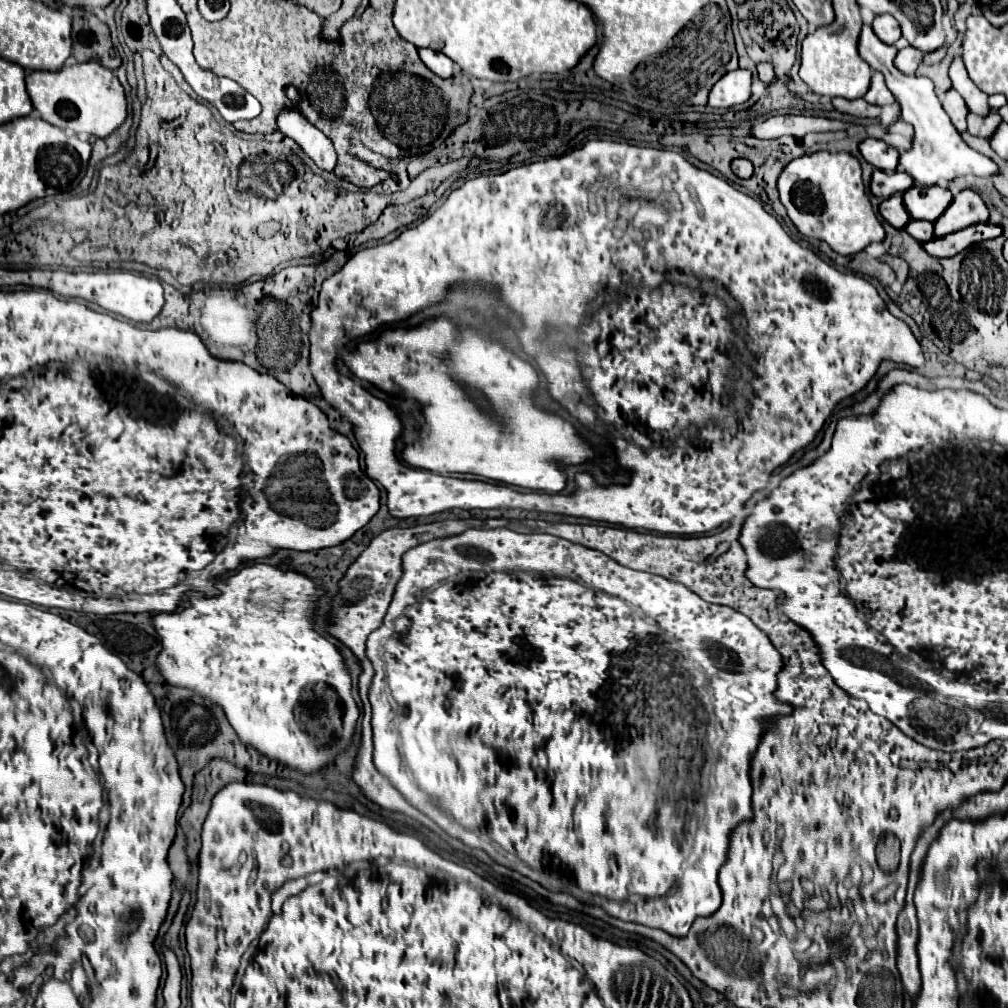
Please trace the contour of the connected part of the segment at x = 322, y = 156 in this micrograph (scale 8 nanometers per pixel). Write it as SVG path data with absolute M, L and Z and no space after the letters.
M283 110L277 118L277 128L285 136L293 138L319 168L333 170L337 162L333 142L323 136L313 124L309 124L297 110Z

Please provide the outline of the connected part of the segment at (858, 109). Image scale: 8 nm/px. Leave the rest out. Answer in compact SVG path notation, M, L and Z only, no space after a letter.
M833 98L833 106L839 112L847 112L847 114L853 114L853 116L859 116L859 118L877 118L881 114L881 108L879 106L867 104L863 98L859 98L859 100Z

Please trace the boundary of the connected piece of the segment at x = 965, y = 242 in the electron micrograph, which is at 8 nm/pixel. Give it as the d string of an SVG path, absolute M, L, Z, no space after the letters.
M975 224L971 228L963 228L955 234L947 234L941 238L931 238L929 242L921 244L923 250L935 258L951 258L959 252L963 252L963 248L989 240L989 238L997 238L1001 234L1001 226L993 226L993 224Z

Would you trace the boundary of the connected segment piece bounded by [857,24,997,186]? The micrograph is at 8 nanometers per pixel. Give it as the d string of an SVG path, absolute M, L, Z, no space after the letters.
M863 24L857 48L859 48L859 56L873 70L879 70L885 76L887 88L893 92L893 96L897 98L897 102L901 106L901 119L910 123L914 128L913 148L901 154L899 166L913 178L915 186L947 184L955 176L969 176L969 174L989 178L991 174L997 172L995 164L987 156L983 156L977 150L969 148L961 140L959 132L951 124L951 120L945 114L939 98L933 92L933 82L929 78L923 78L923 76L907 76L907 74L899 72L899 68L895 68L893 56L897 54L897 48L889 46L889 44L883 44L875 36L871 24Z

